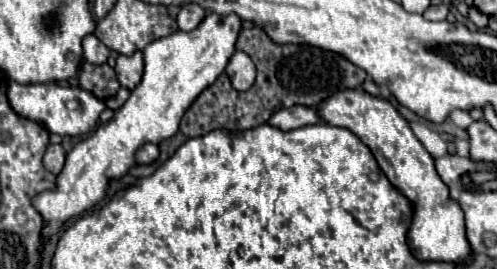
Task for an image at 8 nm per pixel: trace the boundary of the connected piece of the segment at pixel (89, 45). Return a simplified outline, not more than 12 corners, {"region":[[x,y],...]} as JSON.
{"region":[[94,34],[86,36],[86,62],[104,64],[110,50]]}

